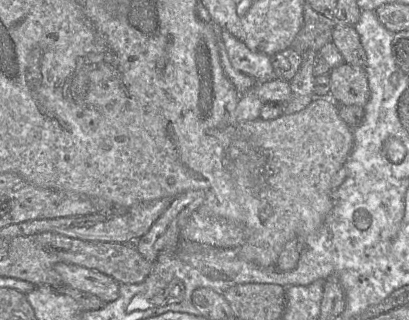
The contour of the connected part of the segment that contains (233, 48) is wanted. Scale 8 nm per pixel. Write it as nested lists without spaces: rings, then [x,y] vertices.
[[[223,30],[221,37],[234,69],[253,77],[257,84],[276,79],[270,56],[252,52],[226,30]]]

